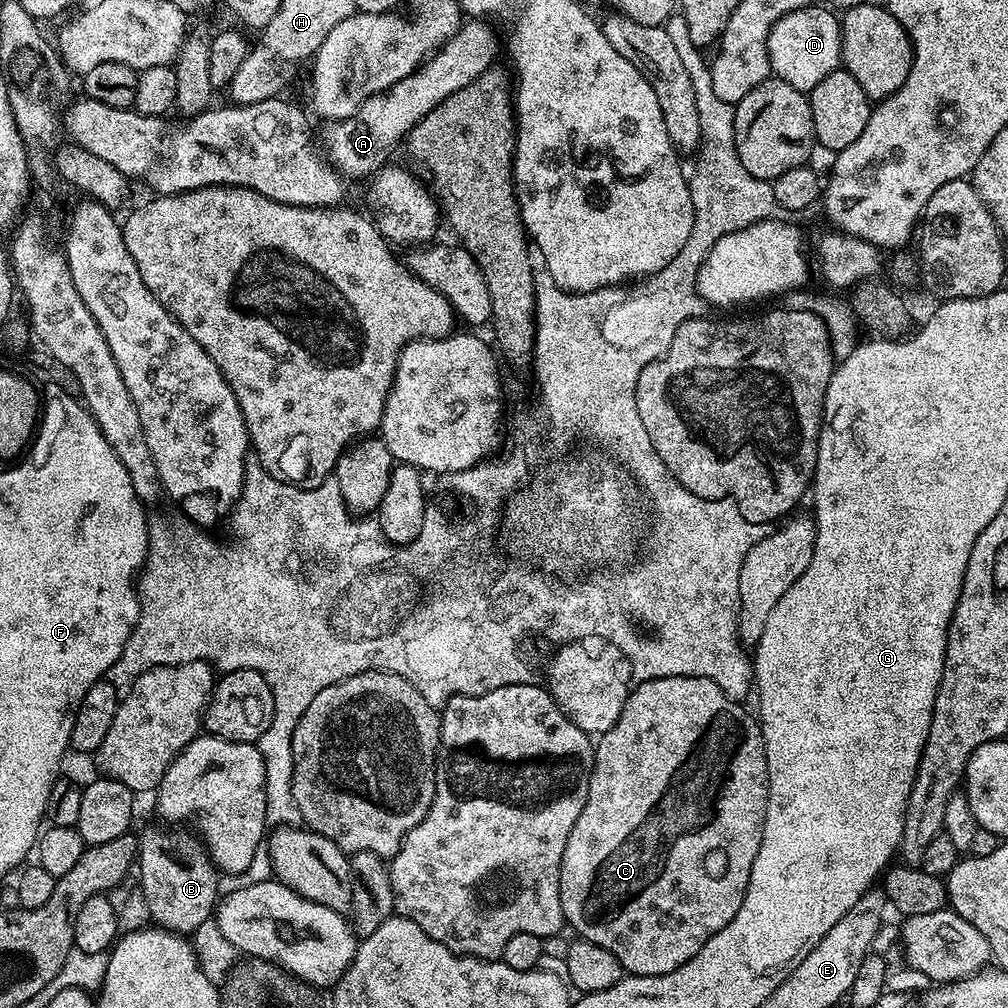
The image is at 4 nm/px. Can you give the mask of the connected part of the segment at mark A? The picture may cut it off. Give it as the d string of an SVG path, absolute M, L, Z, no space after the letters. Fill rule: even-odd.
M472 18L461 23L460 28L448 39L448 43L431 53L424 63L398 82L387 92L379 92L362 104L354 118L334 120L324 132L322 151L329 164L345 178L371 177L389 163L388 155L405 143L407 134L434 106L438 106L450 94L470 86L470 82L497 63L496 51L502 48L502 40L496 37L491 23Z

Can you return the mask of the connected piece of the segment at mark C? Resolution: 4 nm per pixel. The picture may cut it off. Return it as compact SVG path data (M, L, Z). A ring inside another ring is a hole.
M671 676L641 680L629 691L622 706L622 714L618 714L618 722L614 722L614 726L610 726L610 730L595 741L586 806L582 806L578 822L574 822L574 830L570 830L570 838L566 838L566 850L562 854L560 897L564 919L570 928L572 924L575 935L610 950L610 954L618 958L625 973L634 976L665 976L678 970L678 966L690 962L690 958L694 958L694 954L698 954L705 942L718 934L718 930L722 930L722 926L729 924L734 914L738 914L738 906L742 906L742 898L750 882L750 870L754 866L754 858L758 858L768 805L768 767L764 739L757 717L753 713L751 716L744 706L729 698L717 684L710 682L710 678Z

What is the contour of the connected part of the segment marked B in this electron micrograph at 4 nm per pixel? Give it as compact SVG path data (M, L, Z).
M160 826L160 827L164 827L164 828L148 828L145 830L144 833L142 834L139 833L139 836L138 836L138 868L141 868L141 870L144 871L144 873L142 873L140 876L140 884L138 884L138 888L139 888L139 891L144 893L144 901L146 902L146 906L148 907L148 915L153 925L159 926L170 932L179 932L181 934L191 934L198 930L198 926L202 926L202 922L206 922L207 920L213 919L214 909L218 903L218 895L216 896L216 876L218 877L218 869L216 865L212 863L212 860L209 858L207 848L204 847L203 843L201 843L201 841L197 839L195 835L192 835L193 837L187 836L187 834L184 832L176 832L180 830L173 830L171 827L168 827L168 826Z

